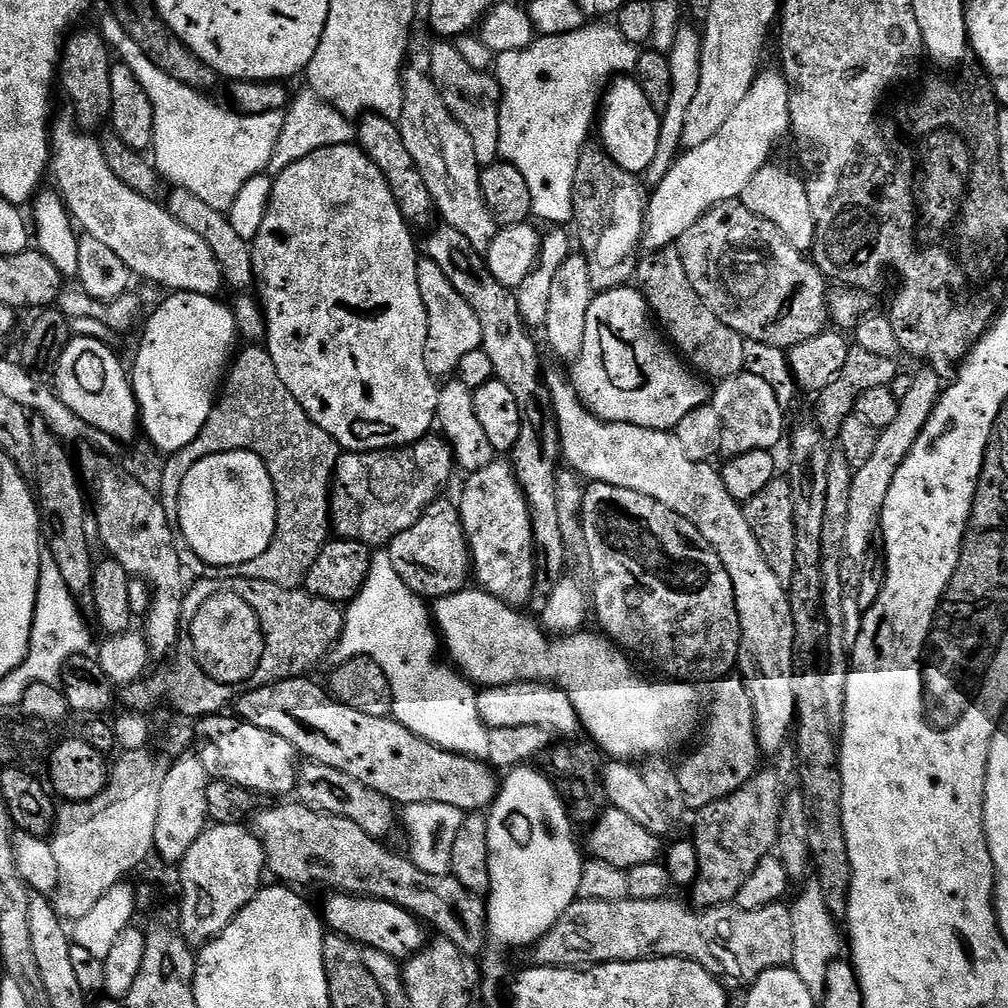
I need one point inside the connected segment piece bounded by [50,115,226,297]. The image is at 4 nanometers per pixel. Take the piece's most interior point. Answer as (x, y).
(154, 244)

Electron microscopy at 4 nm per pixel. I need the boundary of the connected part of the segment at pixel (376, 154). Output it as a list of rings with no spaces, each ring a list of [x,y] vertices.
[[[365,115],[358,124],[358,146],[371,158],[374,166],[378,166],[378,170],[386,178],[386,182],[398,202],[400,212],[409,225],[416,230],[428,227],[431,229],[433,227],[432,216],[434,218],[437,209],[426,188],[426,181],[422,178],[421,171],[418,170],[418,166],[415,165],[409,151],[406,150],[405,143],[402,142],[399,127],[393,121],[381,116]]]

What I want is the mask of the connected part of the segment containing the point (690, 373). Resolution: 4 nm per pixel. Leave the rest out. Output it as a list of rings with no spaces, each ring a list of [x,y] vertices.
[[[635,287],[593,295],[590,314],[586,314],[585,341],[570,371],[576,392],[593,416],[671,432],[686,414],[709,403],[707,383],[659,335],[647,300]]]

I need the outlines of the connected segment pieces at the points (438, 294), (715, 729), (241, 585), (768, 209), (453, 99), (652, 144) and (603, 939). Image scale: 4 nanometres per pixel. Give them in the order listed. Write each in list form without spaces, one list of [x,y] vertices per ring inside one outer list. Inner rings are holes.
[[[424,258],[416,265],[418,270],[418,290],[422,290],[422,302],[428,311],[428,330],[426,340],[426,366],[430,370],[432,376],[443,378],[444,375],[451,375],[458,367],[458,364],[468,352],[479,350],[483,347],[482,326],[479,325],[478,315],[471,309],[466,302],[466,298],[462,296],[450,284],[445,274],[439,269],[434,261]]]
[[[729,674],[715,681],[712,705],[706,708],[706,723],[702,728],[704,741],[679,765],[684,803],[689,809],[699,810],[734,794],[762,767],[760,743],[756,737],[756,704],[748,685],[739,675]]]
[[[234,578],[232,581],[238,594],[250,602],[258,620],[264,620],[264,632],[268,632],[268,656],[264,656],[264,668],[258,668],[252,675],[251,687],[295,680],[311,673],[308,671],[320,659],[325,659],[340,639],[344,629],[344,612],[337,603],[317,600],[307,591],[283,588],[268,581],[246,578]]]
[[[769,162],[746,182],[746,190],[742,190],[739,200],[744,203],[750,214],[758,214],[758,218],[766,218],[778,228],[782,238],[794,246],[794,250],[811,253],[816,237],[814,210],[810,207],[808,186],[803,179],[799,180],[788,168],[779,168],[776,162]]]
[[[436,40],[430,50],[428,73],[435,82],[446,108],[470,134],[476,160],[482,168],[497,161],[500,151],[500,112],[484,112],[490,104],[499,104],[501,86],[491,73],[480,72],[448,40]],[[482,106],[482,108],[480,108]],[[482,110],[482,112],[480,112]]]
[[[616,78],[609,83],[602,96],[602,107],[598,112],[599,143],[608,152],[608,156],[622,168],[635,174],[643,174],[646,166],[650,166],[654,153],[658,151],[658,134],[660,133],[661,113],[656,112],[650,99],[643,92],[640,81],[636,78]]]
[[[673,898],[650,901],[585,899],[576,899],[551,930],[531,945],[531,963],[535,967],[591,966],[680,956],[698,962],[717,978],[723,977],[724,964],[732,964],[737,982],[748,986],[766,970],[791,965],[794,958],[792,910],[784,902],[762,910],[742,910],[732,904],[693,910],[687,903],[679,904]]]

